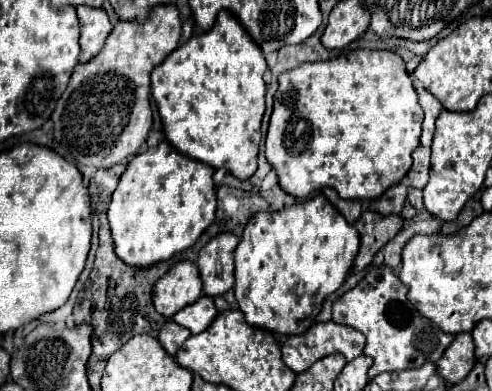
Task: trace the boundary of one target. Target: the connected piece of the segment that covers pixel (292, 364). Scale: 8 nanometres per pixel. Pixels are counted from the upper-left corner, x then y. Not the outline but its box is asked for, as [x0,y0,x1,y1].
[281,321,365,373]

